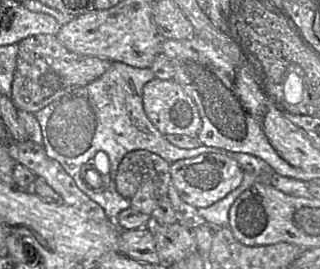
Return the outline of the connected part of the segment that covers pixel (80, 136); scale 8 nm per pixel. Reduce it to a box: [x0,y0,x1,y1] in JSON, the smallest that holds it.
[33,62,274,221]

